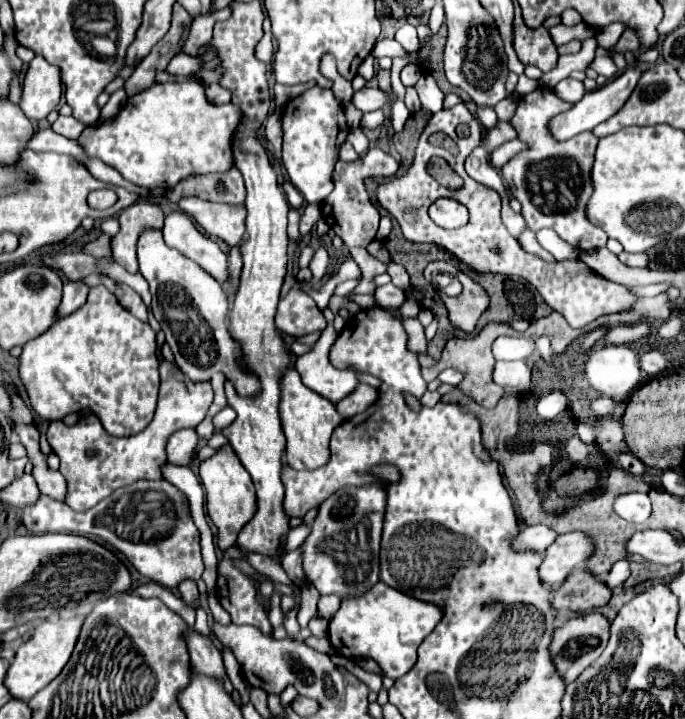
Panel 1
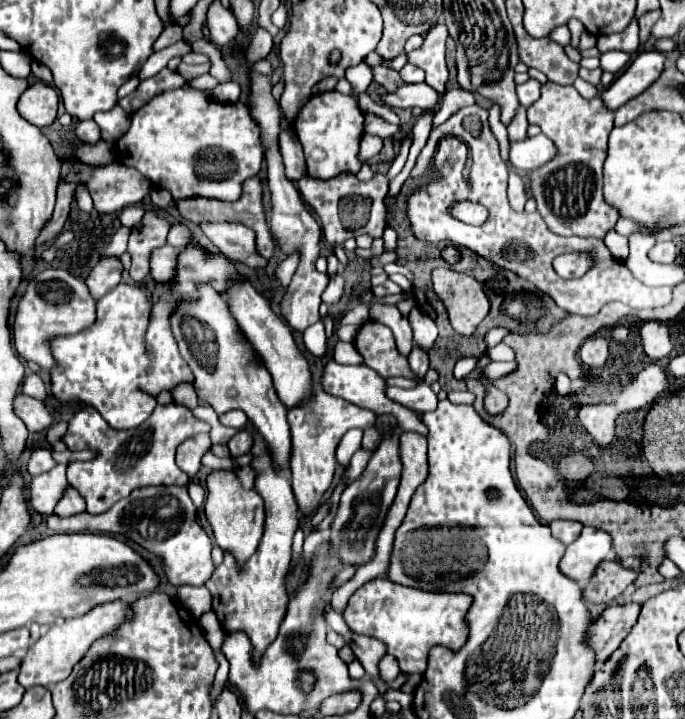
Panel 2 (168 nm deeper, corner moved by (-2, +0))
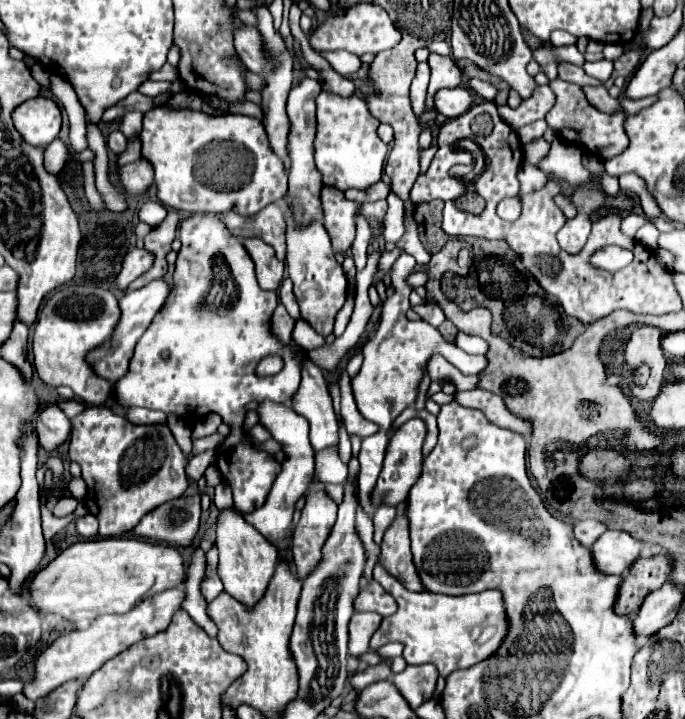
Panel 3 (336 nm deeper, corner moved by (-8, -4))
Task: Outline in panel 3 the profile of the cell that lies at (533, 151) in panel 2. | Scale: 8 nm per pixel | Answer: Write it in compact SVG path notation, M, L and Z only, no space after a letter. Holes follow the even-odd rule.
M560 136L554 138L548 156L544 156L544 160L536 168L542 170L546 176L564 180L572 186L578 186L588 178L588 170L582 164L582 150L574 144L564 142Z

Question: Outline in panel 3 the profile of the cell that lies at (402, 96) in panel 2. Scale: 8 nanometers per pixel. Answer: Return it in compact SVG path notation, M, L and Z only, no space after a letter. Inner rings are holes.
M466 86L436 92L436 112L444 114L446 118L456 118L464 114L472 106L472 102L474 94Z

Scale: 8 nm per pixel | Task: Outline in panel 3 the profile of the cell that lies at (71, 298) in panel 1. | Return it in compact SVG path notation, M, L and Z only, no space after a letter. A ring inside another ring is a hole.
M134 248L132 252L126 254L126 258L122 262L122 270L114 278L114 286L118 290L126 290L130 282L134 282L138 276L142 276L152 266L152 262L154 262L154 258L148 250Z

